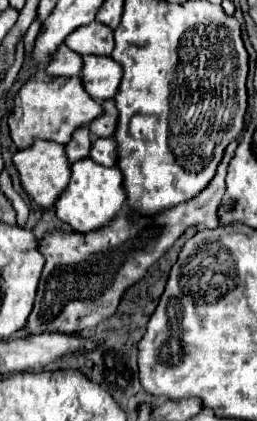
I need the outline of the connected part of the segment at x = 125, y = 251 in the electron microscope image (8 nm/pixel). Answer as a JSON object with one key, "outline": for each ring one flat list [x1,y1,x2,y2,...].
{"outline":[[234,140,224,150,224,158,210,186,196,198,186,200,172,210,152,218,130,218,126,210,120,210,110,224,90,230,90,234,78,234,74,230,48,230,38,240,38,250,42,252,46,264,40,276,34,310,24,326,28,334,74,334,82,328,82,324,86,324,86,328,98,326,116,314,126,290,144,278,146,270,186,232,186,228,216,228,216,210,224,194,226,168,236,146,238,142]]}

